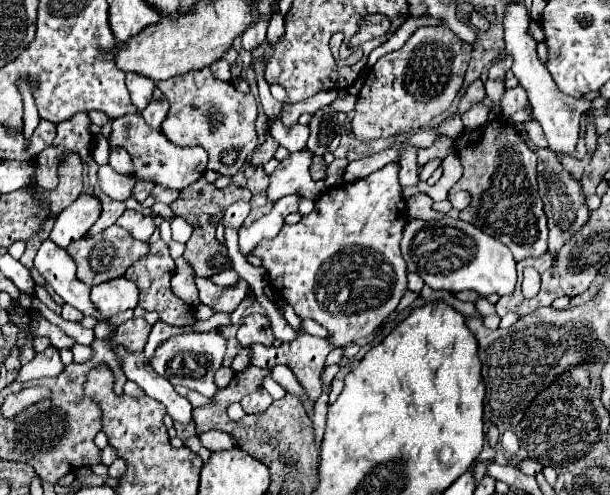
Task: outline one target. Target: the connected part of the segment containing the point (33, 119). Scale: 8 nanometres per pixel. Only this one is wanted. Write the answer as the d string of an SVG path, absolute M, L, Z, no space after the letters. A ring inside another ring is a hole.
M18 78L16 84L22 95L24 105L24 135L26 135L26 137L30 137L34 129L36 129L40 121L40 117L35 106L34 98L28 88L27 81L24 78Z

